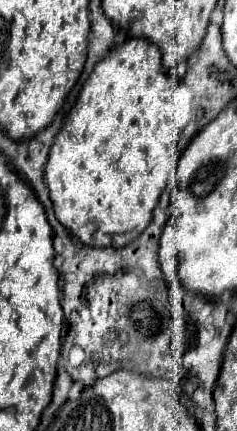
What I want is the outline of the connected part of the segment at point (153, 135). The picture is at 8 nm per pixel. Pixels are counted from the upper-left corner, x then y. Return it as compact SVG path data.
M129 39L113 47L95 65L81 87L77 103L67 113L49 151L45 181L55 217L87 247L123 247L135 241L153 217L153 209L175 169L177 139L193 115L193 93L183 81L173 81L161 63L159 49L147 39Z

